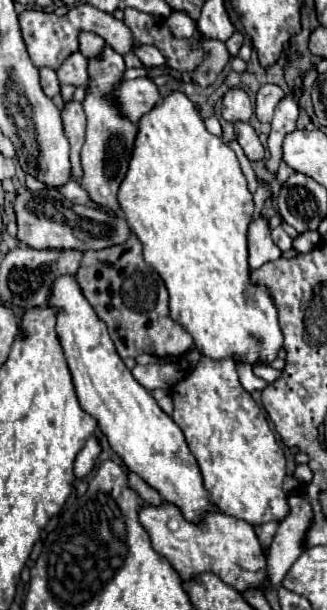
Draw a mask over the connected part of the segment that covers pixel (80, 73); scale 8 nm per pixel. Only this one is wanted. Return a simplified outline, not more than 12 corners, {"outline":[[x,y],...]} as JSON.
{"outline":[[71,54],[57,70],[59,84],[85,86],[87,60]]}

